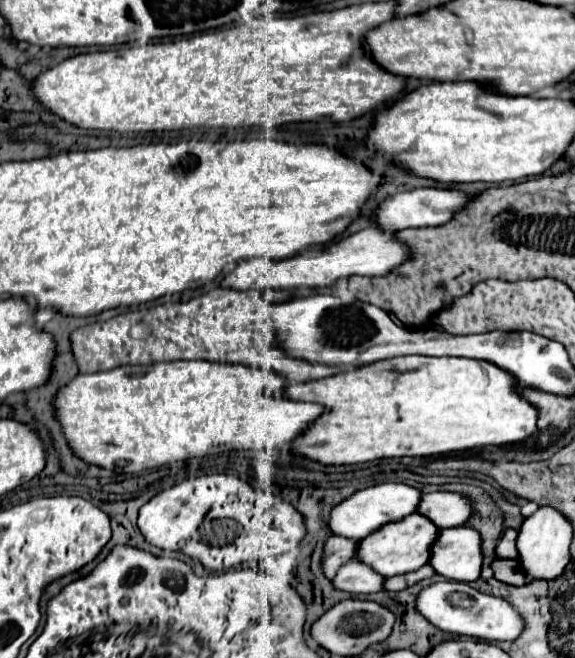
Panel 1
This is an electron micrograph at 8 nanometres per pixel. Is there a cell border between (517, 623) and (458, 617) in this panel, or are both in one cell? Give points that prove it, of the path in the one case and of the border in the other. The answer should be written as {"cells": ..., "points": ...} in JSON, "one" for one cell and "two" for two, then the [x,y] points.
{"cells":"one","points":[[492,633]]}

